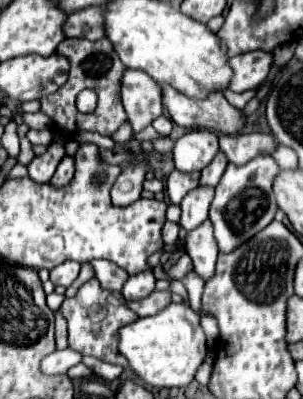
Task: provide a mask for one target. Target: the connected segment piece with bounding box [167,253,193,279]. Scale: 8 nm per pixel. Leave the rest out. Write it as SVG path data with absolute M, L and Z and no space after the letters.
M185 253L185 255L183 255L183 257L181 257L181 259L179 259L179 261L177 261L169 271L167 271L167 273L173 273L175 279L181 279L181 277L183 277L185 273L189 273L191 269L193 269L193 263L191 263L189 255Z

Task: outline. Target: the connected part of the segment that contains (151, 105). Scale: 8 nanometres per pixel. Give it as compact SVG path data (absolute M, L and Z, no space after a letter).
M127 69L121 83L121 97L129 123L133 131L141 131L163 113L161 85L137 69Z

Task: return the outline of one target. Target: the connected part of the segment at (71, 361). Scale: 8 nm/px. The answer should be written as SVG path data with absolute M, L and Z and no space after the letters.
M63 349L63 351L53 351L51 355L47 355L41 363L41 369L43 373L47 375L59 375L59 373L67 373L69 367L77 365L81 361L81 353L73 351L73 349Z

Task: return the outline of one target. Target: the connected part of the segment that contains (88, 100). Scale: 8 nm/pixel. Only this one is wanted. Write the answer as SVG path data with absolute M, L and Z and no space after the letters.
M85 89L77 96L77 108L82 113L93 112L97 106L97 93L92 89Z

